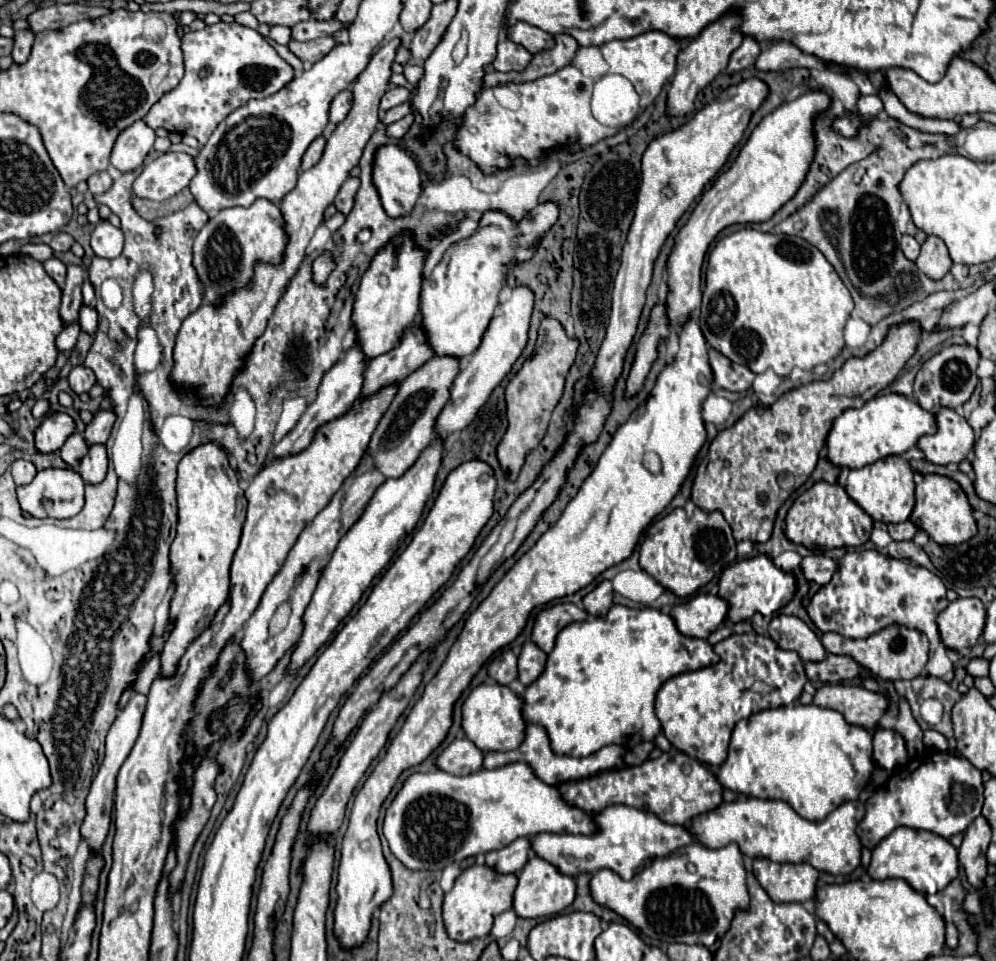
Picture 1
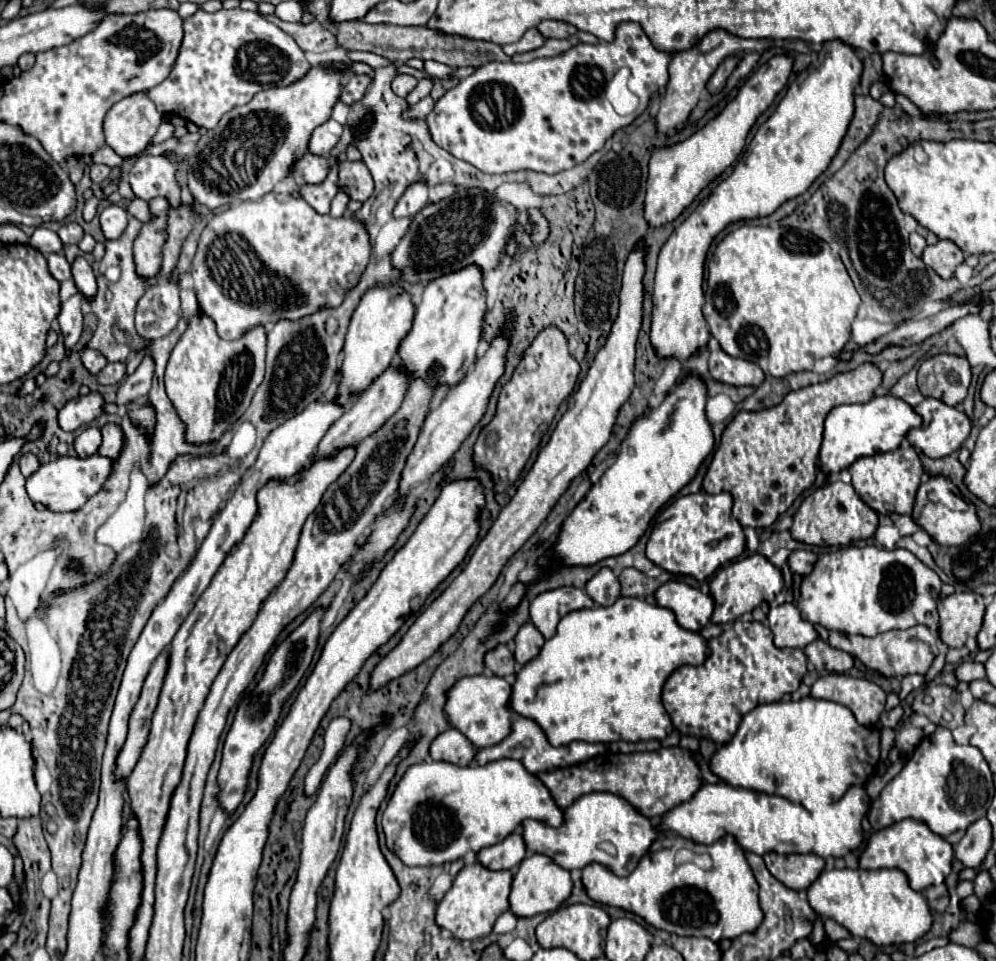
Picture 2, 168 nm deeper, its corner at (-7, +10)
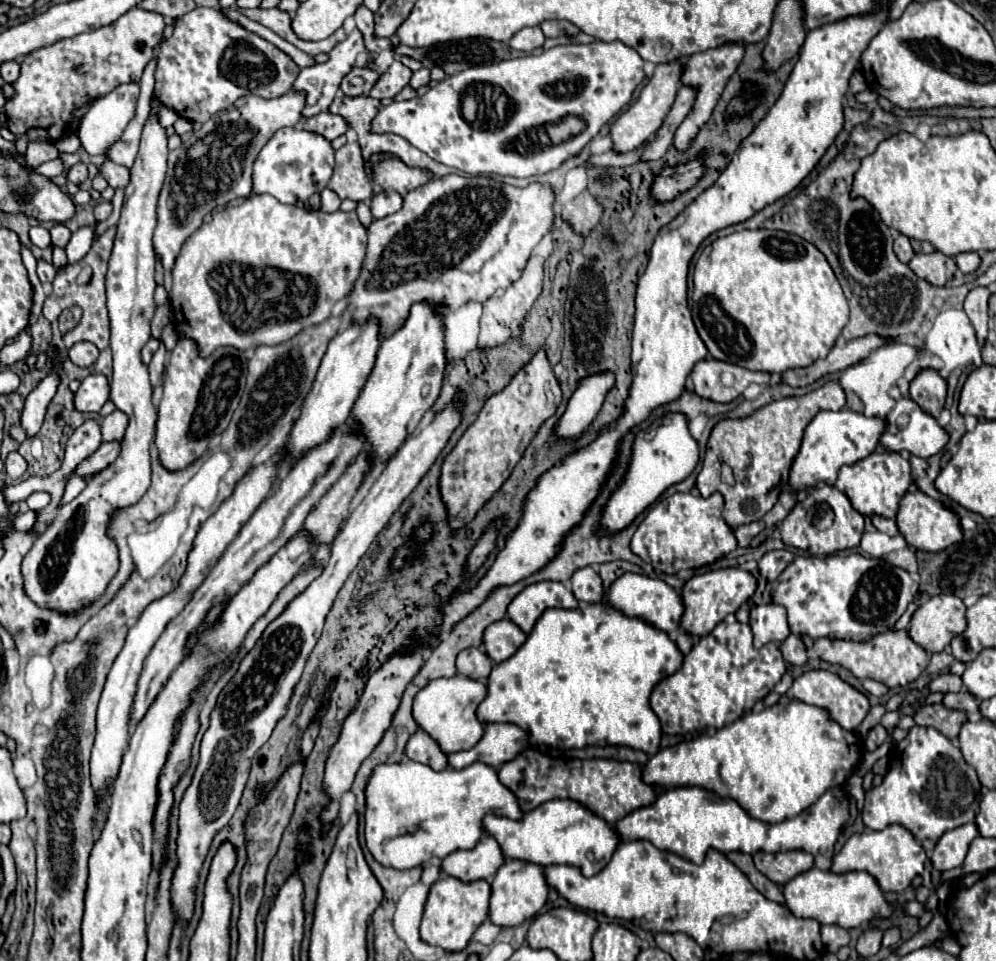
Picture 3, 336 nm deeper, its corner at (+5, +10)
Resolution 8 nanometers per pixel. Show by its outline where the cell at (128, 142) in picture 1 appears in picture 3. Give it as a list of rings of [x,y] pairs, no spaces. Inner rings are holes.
[[[124,83],[116,89],[112,89],[108,95],[102,95],[92,109],[86,113],[86,117],[80,123],[80,143],[82,147],[90,153],[90,155],[100,155],[106,153],[108,147],[122,135],[122,131],[126,129],[126,125],[130,123],[130,119],[134,117],[136,111],[136,101],[138,101],[138,93],[140,93],[140,85],[138,83]]]

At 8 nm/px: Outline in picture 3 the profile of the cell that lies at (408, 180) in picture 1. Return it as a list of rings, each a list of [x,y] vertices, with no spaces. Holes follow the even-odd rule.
[[[380,191],[370,201],[374,219],[382,219],[382,217],[398,211],[400,207],[402,207],[402,197],[396,191]]]

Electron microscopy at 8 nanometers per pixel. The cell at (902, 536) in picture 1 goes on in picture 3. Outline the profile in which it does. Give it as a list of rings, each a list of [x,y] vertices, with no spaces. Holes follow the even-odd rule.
[[[874,515],[874,517],[872,517],[872,525],[874,525],[878,531],[886,533],[886,535],[898,535],[898,527],[896,527],[896,521],[894,521],[894,519],[884,519],[884,517],[880,517],[880,515]]]

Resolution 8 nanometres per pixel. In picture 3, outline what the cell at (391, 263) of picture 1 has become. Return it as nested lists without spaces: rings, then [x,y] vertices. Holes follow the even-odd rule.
[[[370,319],[366,325],[348,325],[346,331],[336,335],[328,351],[320,363],[320,369],[316,373],[314,385],[310,393],[304,399],[304,405],[300,409],[300,417],[294,421],[294,427],[290,431],[290,439],[284,447],[288,447],[288,459],[294,463],[308,451],[308,447],[318,447],[332,435],[332,427],[340,427],[340,423],[346,423],[352,411],[354,401],[358,399],[376,359],[376,351],[380,347],[378,339],[378,321]]]

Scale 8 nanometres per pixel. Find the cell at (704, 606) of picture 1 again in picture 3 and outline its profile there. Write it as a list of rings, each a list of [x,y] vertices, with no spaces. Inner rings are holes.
[[[636,573],[620,575],[608,587],[604,603],[608,607],[616,607],[616,611],[624,611],[624,615],[628,615],[628,617],[644,619],[646,623],[652,623],[654,627],[658,627],[666,633],[680,629],[680,617],[684,611],[680,595],[670,585],[666,585],[662,579],[652,579],[648,575],[636,575]]]

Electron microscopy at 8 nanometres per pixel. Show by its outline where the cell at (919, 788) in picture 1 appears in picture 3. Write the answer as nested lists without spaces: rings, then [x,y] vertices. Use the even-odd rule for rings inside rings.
[[[914,725],[904,739],[904,749],[894,753],[882,785],[866,793],[862,819],[866,827],[876,831],[898,823],[906,827],[916,841],[936,841],[946,831],[974,821],[980,803],[980,789],[976,771],[964,761],[958,747],[936,729]]]

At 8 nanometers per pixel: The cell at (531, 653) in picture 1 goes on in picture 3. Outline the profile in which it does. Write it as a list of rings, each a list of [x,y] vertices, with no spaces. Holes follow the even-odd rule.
[[[500,619],[500,623],[492,623],[492,627],[486,627],[484,631],[484,647],[486,655],[500,663],[516,653],[516,649],[524,643],[526,635],[518,625],[514,625],[510,619]]]

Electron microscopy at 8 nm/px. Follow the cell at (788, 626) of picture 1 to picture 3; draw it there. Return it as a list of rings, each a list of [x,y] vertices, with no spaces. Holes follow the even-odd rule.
[[[766,603],[750,609],[750,629],[754,633],[754,647],[766,643],[780,643],[790,635],[786,611],[782,605]]]

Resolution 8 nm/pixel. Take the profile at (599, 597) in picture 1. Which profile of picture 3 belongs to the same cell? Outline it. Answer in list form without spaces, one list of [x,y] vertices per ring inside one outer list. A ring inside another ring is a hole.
[[[582,567],[572,575],[572,593],[578,601],[600,603],[604,595],[604,585],[600,575],[592,567]]]

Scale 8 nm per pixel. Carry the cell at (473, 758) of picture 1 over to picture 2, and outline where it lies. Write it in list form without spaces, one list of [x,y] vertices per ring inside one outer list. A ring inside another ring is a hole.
[[[454,727],[438,735],[430,747],[430,755],[434,761],[450,761],[460,767],[470,765],[476,757],[476,751],[478,749],[472,743],[468,743],[466,735]]]

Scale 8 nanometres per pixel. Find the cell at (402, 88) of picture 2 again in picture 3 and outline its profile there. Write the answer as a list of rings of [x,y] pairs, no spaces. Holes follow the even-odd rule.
[[[396,59],[396,61],[388,67],[388,71],[380,75],[378,83],[372,87],[372,91],[370,91],[368,95],[374,97],[374,99],[394,97],[394,95],[398,95],[398,93],[410,83],[410,77],[412,77],[412,71]]]

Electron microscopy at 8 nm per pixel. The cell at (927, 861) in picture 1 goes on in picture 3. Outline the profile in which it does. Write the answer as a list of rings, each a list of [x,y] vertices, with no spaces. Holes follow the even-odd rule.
[[[890,825],[881,831],[864,831],[854,833],[844,847],[832,859],[832,873],[848,873],[848,871],[866,871],[870,873],[882,891],[904,891],[916,875],[924,871],[926,851],[916,843],[910,831],[902,825]]]

